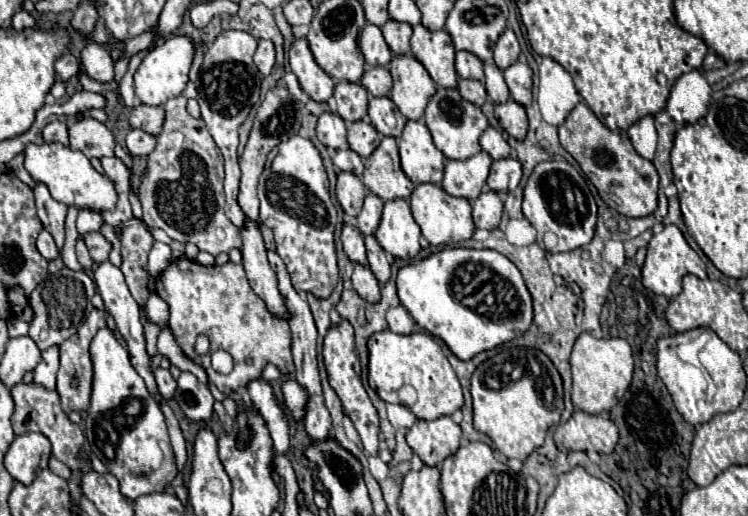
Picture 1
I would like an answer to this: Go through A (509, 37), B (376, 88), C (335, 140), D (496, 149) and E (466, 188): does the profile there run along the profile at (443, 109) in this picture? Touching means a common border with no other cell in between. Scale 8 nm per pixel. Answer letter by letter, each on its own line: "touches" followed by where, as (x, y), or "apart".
A: apart
B: apart
C: apart
D: touches (480, 137)
E: touches (463, 159)

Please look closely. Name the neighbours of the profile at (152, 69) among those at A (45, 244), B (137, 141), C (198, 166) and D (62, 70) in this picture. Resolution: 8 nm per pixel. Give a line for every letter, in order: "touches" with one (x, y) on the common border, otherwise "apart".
A: apart
B: apart
C: touches (171, 98)
D: apart

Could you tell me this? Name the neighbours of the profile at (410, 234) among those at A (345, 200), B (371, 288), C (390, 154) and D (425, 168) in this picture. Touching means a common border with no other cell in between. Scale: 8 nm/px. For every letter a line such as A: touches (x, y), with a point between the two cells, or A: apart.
A: apart
B: apart
C: touches (397, 197)
D: apart

